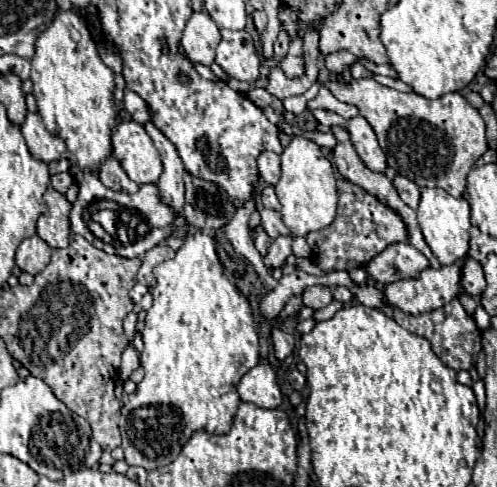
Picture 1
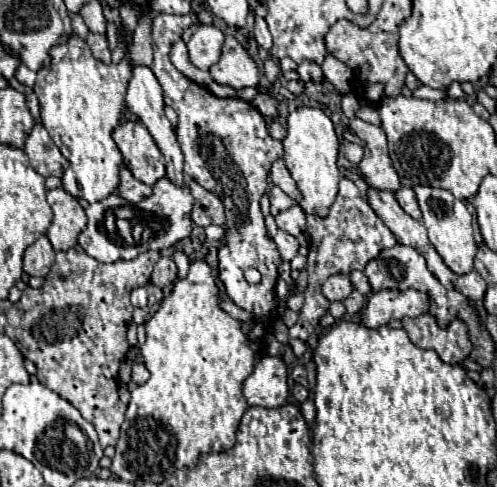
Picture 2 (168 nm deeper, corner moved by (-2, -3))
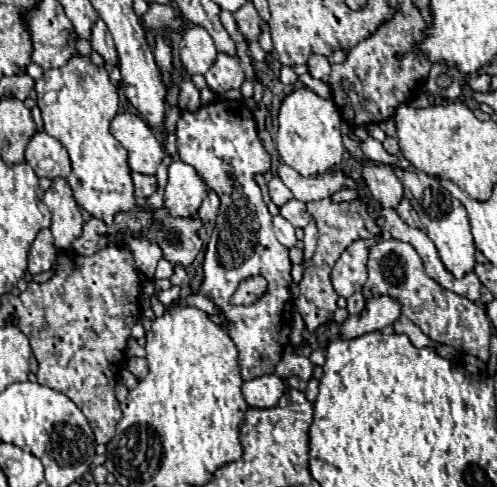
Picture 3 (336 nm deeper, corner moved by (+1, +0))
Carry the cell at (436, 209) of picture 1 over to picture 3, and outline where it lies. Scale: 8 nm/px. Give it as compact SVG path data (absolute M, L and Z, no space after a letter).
M400 170L400 180L404 184L406 198L410 200L412 208L416 210L416 214L420 216L420 220L426 228L426 234L436 244L446 270L454 278L462 278L464 274L472 272L474 264L476 264L476 246L474 246L474 240L470 234L468 214L466 214L466 208L462 206L462 202L456 200L448 190L444 190L438 180L426 176L424 172Z

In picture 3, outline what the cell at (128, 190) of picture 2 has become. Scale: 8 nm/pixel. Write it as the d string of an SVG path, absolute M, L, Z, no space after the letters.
M132 172L132 180L134 180L134 188L136 188L138 198L148 198L158 188L156 176L144 176L144 174L138 174L138 172Z

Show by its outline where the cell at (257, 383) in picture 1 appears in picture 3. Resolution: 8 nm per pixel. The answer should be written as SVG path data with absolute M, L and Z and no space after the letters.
M268 374L244 382L242 394L250 408L272 408L284 394L284 382L276 374Z

